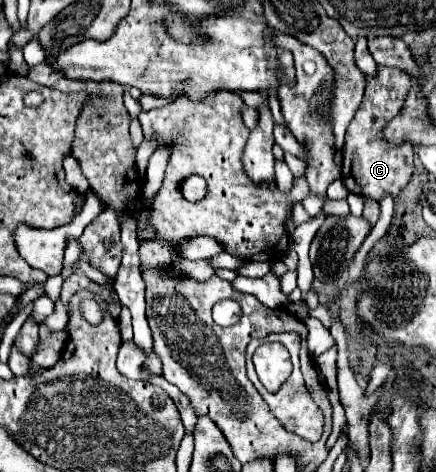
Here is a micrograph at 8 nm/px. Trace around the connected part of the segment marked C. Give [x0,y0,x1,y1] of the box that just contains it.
[342,66,414,200]

